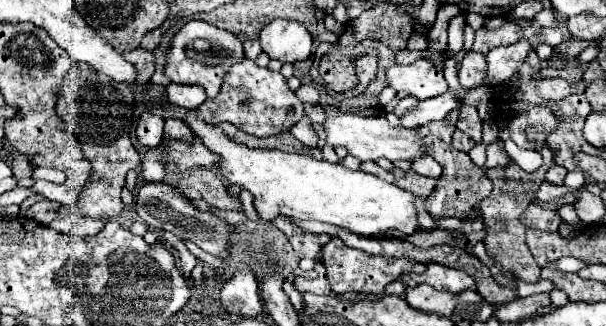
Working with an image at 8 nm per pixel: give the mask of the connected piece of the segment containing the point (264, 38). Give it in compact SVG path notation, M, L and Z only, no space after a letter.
M275 19L263 27L259 43L269 59L279 59L281 63L297 63L309 59L313 39L305 25L297 21Z

